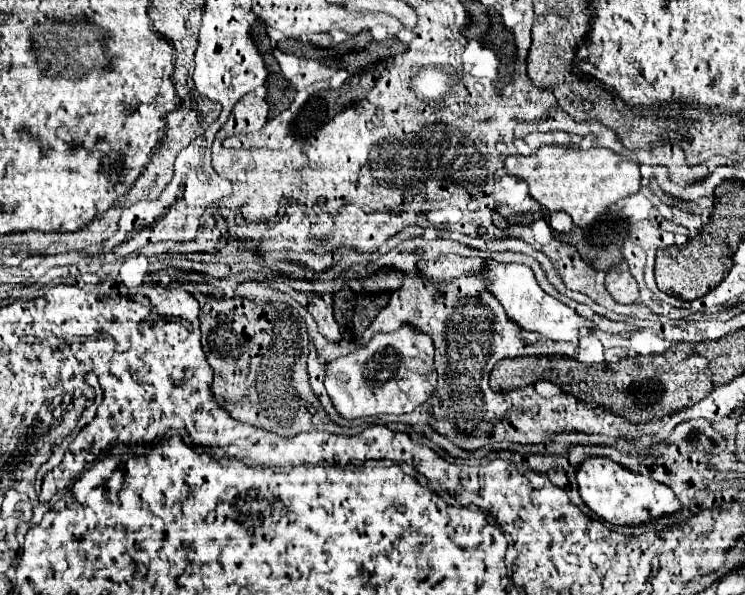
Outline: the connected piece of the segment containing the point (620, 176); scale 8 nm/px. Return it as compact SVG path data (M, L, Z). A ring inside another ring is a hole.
M545 145L531 153L529 157L523 155L509 155L505 159L505 167L511 175L525 179L529 183L529 193L533 199L537 199L541 205L545 205L549 211L565 211L573 217L573 223L583 227L583 223L591 223L595 217L599 217L609 205L617 203L619 199L633 195L641 187L641 173L639 165L621 159L611 149L579 149L579 147L561 147L561 145Z

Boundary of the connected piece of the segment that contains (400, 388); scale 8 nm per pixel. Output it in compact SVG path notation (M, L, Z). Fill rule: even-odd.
M405 323L405 327L399 327L397 331L373 335L373 339L367 345L359 345L353 353L331 361L327 365L325 389L333 399L335 409L349 421L359 417L373 417L373 415L379 417L387 413L393 413L393 415L411 413L413 409L423 405L437 389L437 371L435 371L433 357L435 357L433 339L429 339L429 335L423 335L413 325Z

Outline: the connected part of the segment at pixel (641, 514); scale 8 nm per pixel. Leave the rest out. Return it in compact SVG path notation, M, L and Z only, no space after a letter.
M587 457L577 469L577 483L585 505L613 525L647 523L653 517L673 513L683 507L667 485L641 473L635 473L609 457Z

